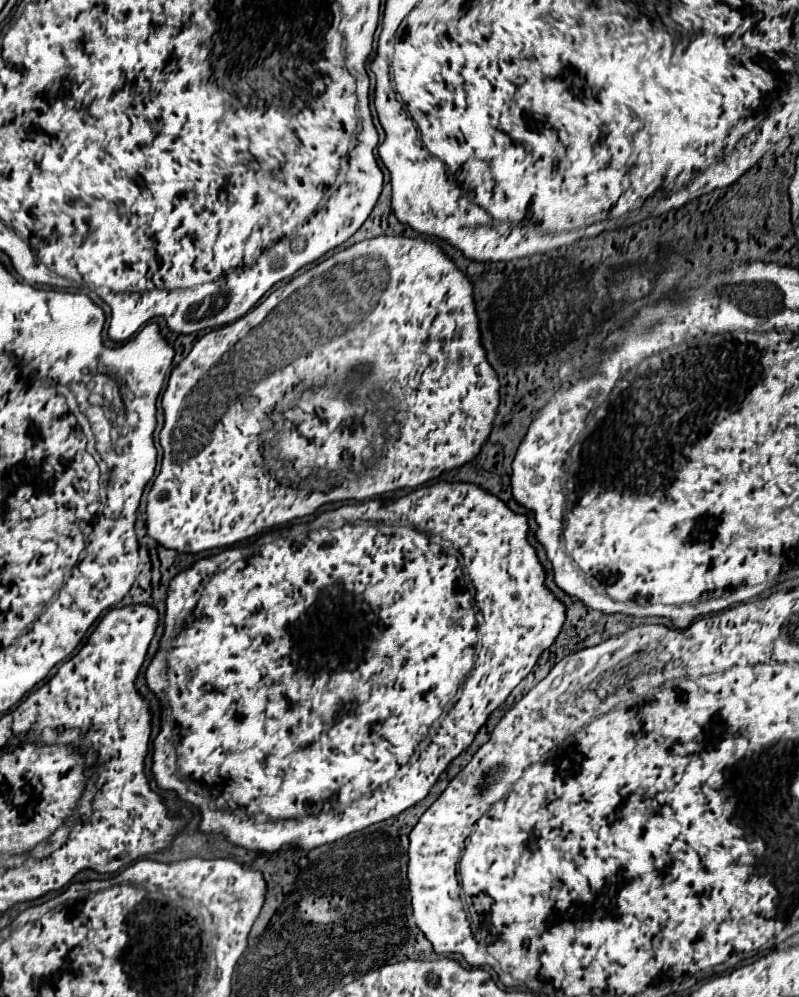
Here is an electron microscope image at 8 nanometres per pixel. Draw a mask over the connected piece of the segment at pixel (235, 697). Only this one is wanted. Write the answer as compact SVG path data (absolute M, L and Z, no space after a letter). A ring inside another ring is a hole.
M441 481L419 487L391 503L365 501L343 505L319 513L311 523L285 531L299 531L299 535L275 531L247 547L223 549L181 571L169 585L165 635L159 653L147 669L147 675L165 675L165 679L169 679L169 707L173 707L173 723L177 723L181 731L181 743L173 743L169 751L159 747L153 755L157 785L165 791L175 791L181 801L201 811L201 833L225 835L239 847L267 853L279 851L283 845L297 845L301 851L309 851L309 847L337 841L399 815L421 801L445 771L447 763L469 747L487 717L507 699L519 681L531 673L539 655L555 643L565 621L565 605L543 585L545 569L527 541L527 517L515 515L501 499L473 483ZM319 525L331 527L317 529ZM475 615L483 617L481 623L475 621ZM469 671L471 687L463 687ZM459 689L461 697L449 707Z

